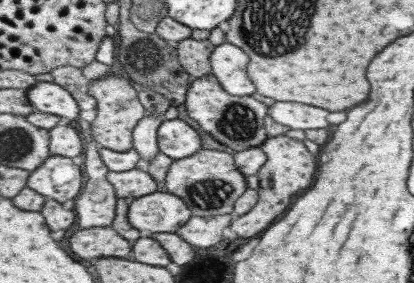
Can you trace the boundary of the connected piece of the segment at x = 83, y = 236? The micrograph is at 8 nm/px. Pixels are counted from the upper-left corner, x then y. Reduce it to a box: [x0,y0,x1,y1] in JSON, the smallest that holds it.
[68,226,132,260]

